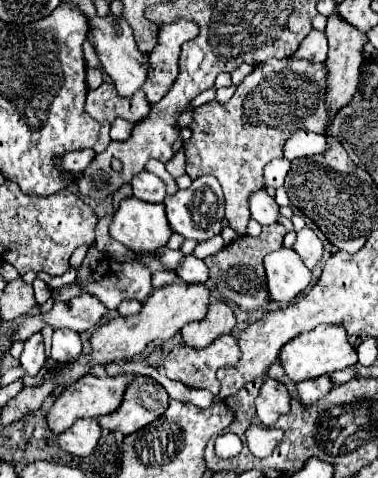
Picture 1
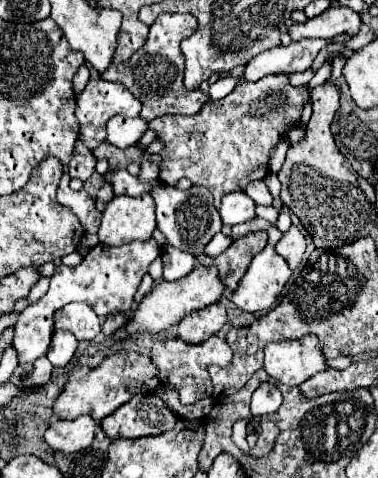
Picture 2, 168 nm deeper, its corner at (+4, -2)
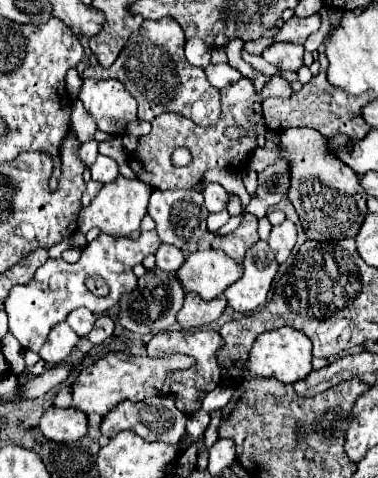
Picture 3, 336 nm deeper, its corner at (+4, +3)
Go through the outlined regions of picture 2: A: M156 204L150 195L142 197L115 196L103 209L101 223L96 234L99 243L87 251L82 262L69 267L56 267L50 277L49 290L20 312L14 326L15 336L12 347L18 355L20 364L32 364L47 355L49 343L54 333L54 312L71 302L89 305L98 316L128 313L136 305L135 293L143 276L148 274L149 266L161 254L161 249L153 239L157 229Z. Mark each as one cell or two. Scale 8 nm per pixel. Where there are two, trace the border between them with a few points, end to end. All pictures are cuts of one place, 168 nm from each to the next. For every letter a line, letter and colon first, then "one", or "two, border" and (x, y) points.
A: two, border (152, 239), (145, 241), (133, 240), (123, 245), (115, 246), (99, 243)

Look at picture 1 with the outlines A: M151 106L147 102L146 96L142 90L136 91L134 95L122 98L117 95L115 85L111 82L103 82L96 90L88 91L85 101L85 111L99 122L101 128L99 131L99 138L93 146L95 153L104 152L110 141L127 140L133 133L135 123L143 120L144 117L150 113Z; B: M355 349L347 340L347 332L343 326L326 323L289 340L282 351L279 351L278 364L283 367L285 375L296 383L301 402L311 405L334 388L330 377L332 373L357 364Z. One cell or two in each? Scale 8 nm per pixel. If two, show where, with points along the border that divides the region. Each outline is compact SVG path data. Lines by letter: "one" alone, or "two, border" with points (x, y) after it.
A: two, border (134, 123), (123, 117), (117, 117), (109, 128), (110, 140)
B: two, border (329, 375), (322, 374), (296, 383)

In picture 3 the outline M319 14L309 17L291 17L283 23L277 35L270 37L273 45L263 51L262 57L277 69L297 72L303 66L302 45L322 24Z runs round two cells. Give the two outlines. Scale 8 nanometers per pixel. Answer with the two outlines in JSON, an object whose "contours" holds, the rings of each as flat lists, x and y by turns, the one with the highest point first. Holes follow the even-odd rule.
{"contours":[[[319,14,311,15,309,17,291,17,288,21,283,23,277,35,270,37,273,44,286,42,295,45,304,45,307,37,312,33,316,33,322,24]],[[280,42,267,47,262,57,277,69,297,72,303,66,303,53,302,45]]]}

